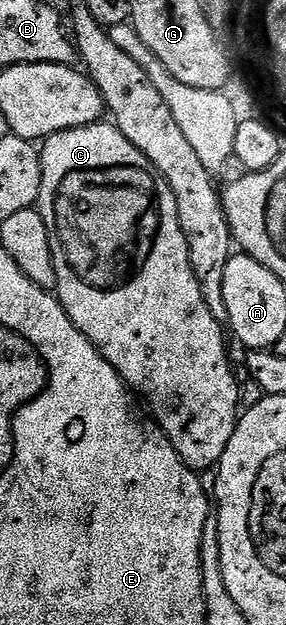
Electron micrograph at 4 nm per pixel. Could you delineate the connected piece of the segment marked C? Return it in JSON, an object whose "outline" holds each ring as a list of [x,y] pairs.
{"outline":[[[99,120],[80,128],[61,130],[45,139],[40,146],[42,183],[36,209],[40,212],[40,216],[48,228],[48,240],[52,248],[52,260],[56,268],[56,284],[58,285],[56,297],[58,303],[64,308],[64,312],[72,320],[72,324],[76,324],[78,331],[95,346],[100,352],[100,356],[104,356],[104,360],[108,360],[108,364],[112,364],[112,368],[116,368],[116,372],[127,387],[137,397],[139,394],[140,397],[146,398],[147,404],[150,405],[149,413],[152,415],[153,421],[157,422],[158,427],[166,433],[172,448],[176,448],[176,452],[184,460],[184,464],[188,464],[196,472],[212,470],[217,467],[218,462],[224,456],[224,452],[228,448],[228,440],[232,440],[232,432],[240,417],[238,400],[240,383],[235,378],[235,367],[232,363],[230,364],[230,354],[226,351],[228,334],[223,323],[218,322],[216,317],[212,316],[212,312],[204,302],[204,296],[201,295],[200,284],[197,283],[189,260],[189,244],[178,219],[176,196],[173,194],[172,188],[169,187],[157,168],[149,162],[144,152],[140,152],[135,144],[130,144],[116,125],[107,122]]]}

